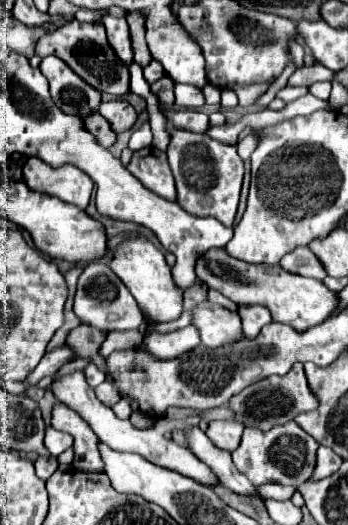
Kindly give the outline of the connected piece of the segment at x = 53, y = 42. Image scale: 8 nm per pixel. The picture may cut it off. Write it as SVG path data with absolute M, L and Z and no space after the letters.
M72 20L72 22L64 24L62 28L40 38L40 42L36 46L36 54L38 56L50 56L50 54L58 56L72 68L72 72L76 72L82 80L86 80L86 84L96 88L100 94L118 96L118 98L130 94L128 66L122 60L118 60L116 52L112 50L112 46L106 40L106 30L100 22L88 24L88 22Z

